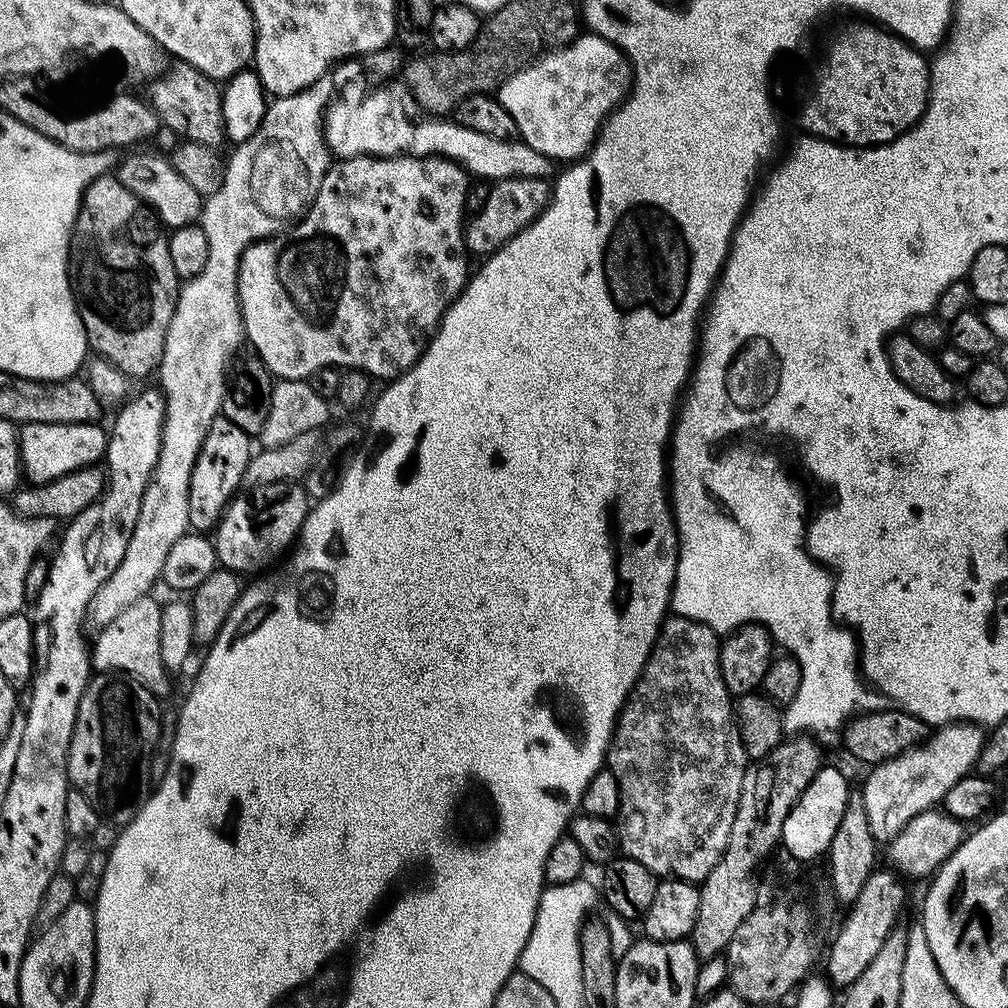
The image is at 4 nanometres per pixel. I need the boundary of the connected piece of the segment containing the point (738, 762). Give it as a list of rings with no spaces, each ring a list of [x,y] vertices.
[[[669,615],[660,628],[658,638],[652,647],[652,653],[648,656],[640,677],[636,679],[634,691],[624,702],[620,717],[616,719],[616,729],[612,731],[612,740],[608,743],[606,767],[612,771],[614,778],[618,778],[618,790],[620,791],[620,810],[614,817],[619,851],[625,856],[634,858],[634,862],[642,862],[642,866],[646,866],[646,870],[650,870],[657,878],[702,882],[714,870],[714,866],[718,866],[720,857],[724,855],[730,842],[730,830],[734,826],[734,818],[742,794],[744,769],[749,767],[750,759],[744,749],[737,722],[733,717],[734,697],[728,693],[722,682],[720,642],[721,637],[710,626],[691,620],[689,616]]]

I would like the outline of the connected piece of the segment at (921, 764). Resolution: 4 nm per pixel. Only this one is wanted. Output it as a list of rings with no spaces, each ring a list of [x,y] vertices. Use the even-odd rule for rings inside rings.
[[[946,724],[935,729],[923,744],[875,765],[869,771],[860,795],[877,843],[886,844],[915,814],[939,805],[948,790],[971,773],[985,743],[985,731],[977,724]]]

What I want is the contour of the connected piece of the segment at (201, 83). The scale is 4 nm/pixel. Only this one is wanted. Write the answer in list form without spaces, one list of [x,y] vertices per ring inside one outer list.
[[[183,62],[173,63],[173,68],[160,72],[155,80],[147,85],[146,99],[152,105],[161,125],[184,140],[193,140],[202,146],[214,149],[225,143],[223,124],[222,88],[217,81],[202,74],[194,66]]]

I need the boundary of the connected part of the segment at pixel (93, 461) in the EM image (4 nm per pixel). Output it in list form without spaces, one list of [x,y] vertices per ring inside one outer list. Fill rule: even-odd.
[[[34,422],[25,424],[19,429],[20,437],[20,462],[25,477],[29,476],[32,484],[45,484],[59,476],[70,474],[79,468],[90,468],[105,459],[108,451],[108,432],[100,429],[99,423],[90,424],[47,424],[46,422]]]

